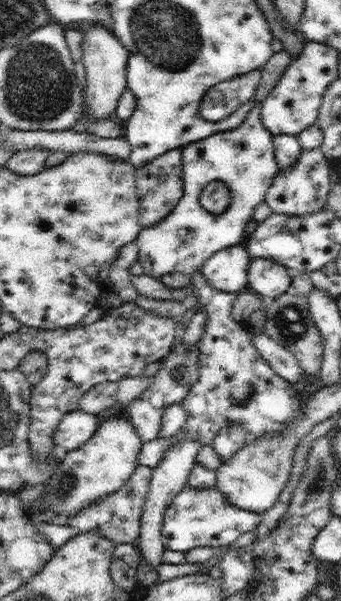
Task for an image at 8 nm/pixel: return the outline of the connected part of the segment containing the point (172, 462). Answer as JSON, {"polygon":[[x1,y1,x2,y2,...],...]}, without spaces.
{"polygon":[[182,437,178,443,172,445,172,449,168,449,164,453,164,458,160,461,158,466,152,469,152,480,149,485,148,494,145,497,145,504,141,516,140,536,138,536,138,545,136,548,142,555,142,560,158,566,162,564,162,553,164,553,165,544,162,534,162,527,164,522,164,513,168,505,172,503,174,497,180,493,189,482,190,471,197,463,196,457,202,448,202,443,196,437]]}

